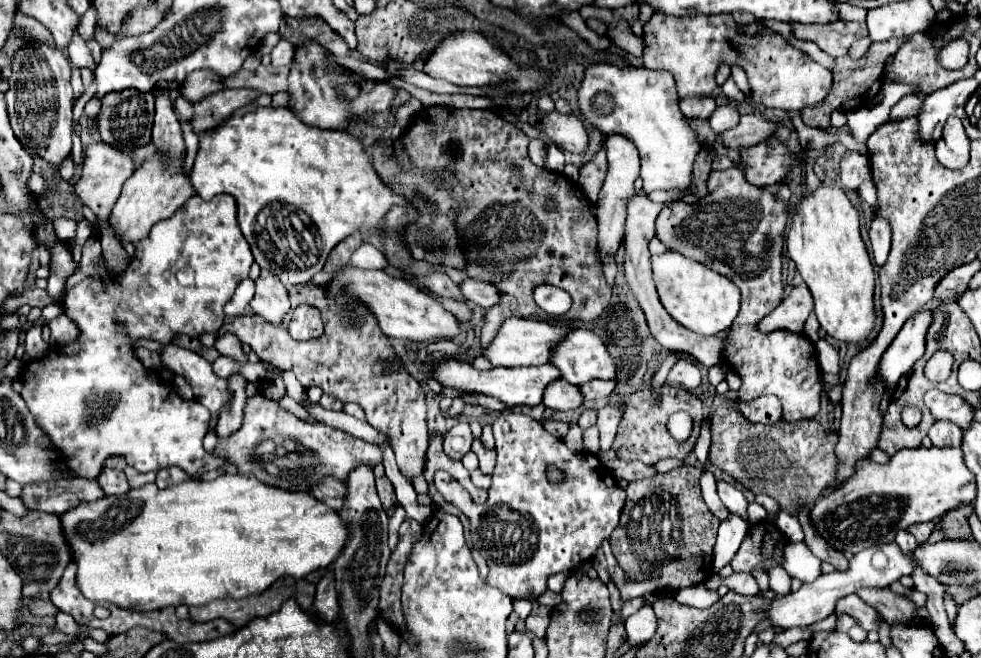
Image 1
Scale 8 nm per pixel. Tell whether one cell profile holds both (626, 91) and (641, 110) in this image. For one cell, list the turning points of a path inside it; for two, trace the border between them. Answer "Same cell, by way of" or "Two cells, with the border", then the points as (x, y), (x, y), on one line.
Same cell, by way of (636, 98)

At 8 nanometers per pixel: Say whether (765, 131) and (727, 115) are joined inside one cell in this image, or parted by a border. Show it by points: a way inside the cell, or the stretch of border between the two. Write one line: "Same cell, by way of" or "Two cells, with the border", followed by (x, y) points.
Two cells, with the border (721, 135), (723, 132), (726, 132), (727, 130), (730, 130), (731, 128), (737, 126), (737, 124), (739, 124), (740, 122), (743, 113)

